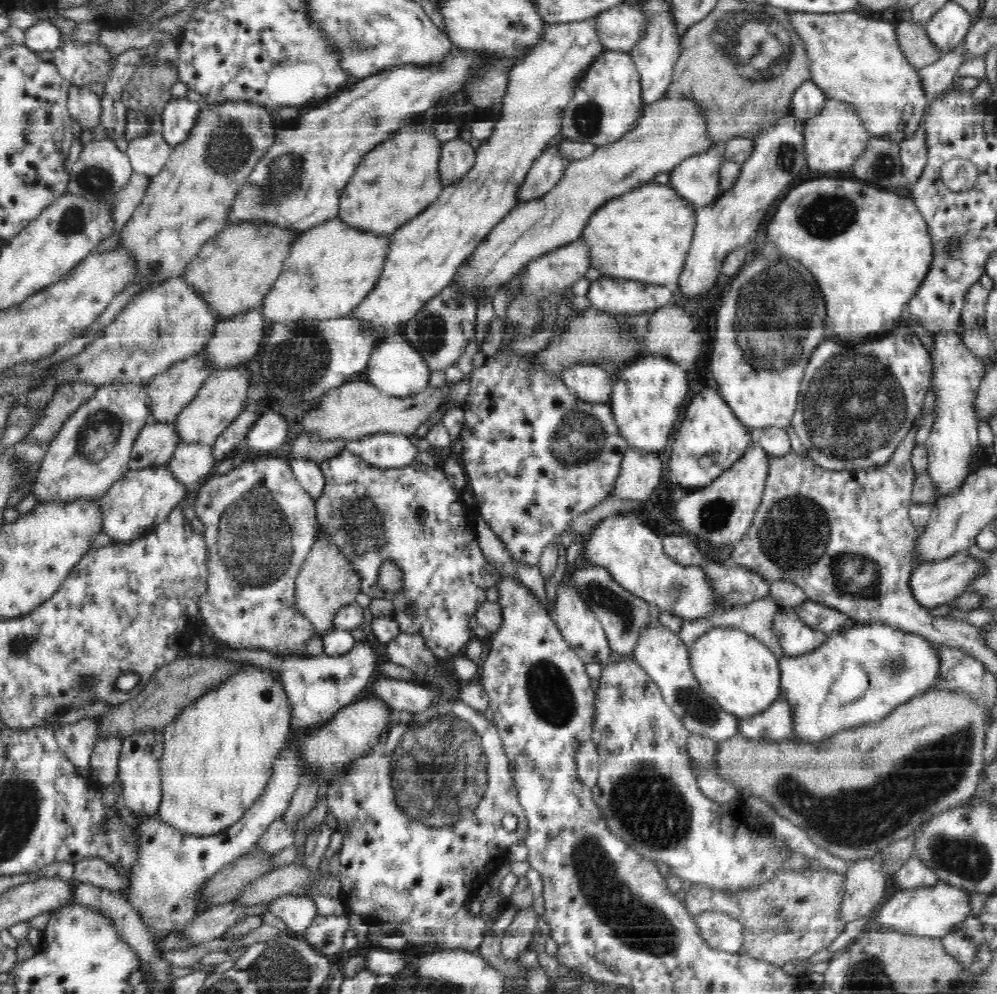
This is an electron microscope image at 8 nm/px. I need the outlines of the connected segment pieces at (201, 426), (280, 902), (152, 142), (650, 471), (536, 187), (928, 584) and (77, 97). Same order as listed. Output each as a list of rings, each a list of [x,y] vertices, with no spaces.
[[[246,363],[225,369],[214,369],[204,382],[194,400],[183,408],[174,420],[177,438],[180,443],[204,443],[213,446],[216,438],[236,418],[244,413],[244,402],[248,400],[248,389],[252,376],[248,375]]]
[[[282,895],[267,902],[266,908],[281,918],[288,926],[288,933],[303,938],[311,926],[317,912],[317,906],[306,895]]]
[[[148,134],[130,141],[125,152],[133,172],[152,178],[164,170],[170,151],[171,147],[160,134]]]
[[[628,447],[620,465],[612,494],[624,500],[639,500],[644,504],[660,484],[662,461],[658,454]]]
[[[559,146],[546,148],[532,164],[524,183],[516,192],[516,204],[543,198],[560,183],[569,162],[560,153]]]
[[[959,552],[958,555],[951,556],[950,559],[942,559],[938,563],[919,564],[910,575],[910,586],[912,595],[916,602],[922,607],[936,612],[936,606],[946,604],[948,600],[954,600],[968,590],[968,582],[976,576],[976,570],[980,568],[980,562],[970,558],[967,552]]]
[[[70,86],[67,98],[71,118],[80,123],[83,130],[93,130],[100,126],[100,96],[88,88]]]

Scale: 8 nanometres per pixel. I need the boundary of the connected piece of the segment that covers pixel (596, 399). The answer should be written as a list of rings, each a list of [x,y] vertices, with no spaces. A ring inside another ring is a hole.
[[[574,364],[562,370],[559,377],[570,392],[584,402],[607,404],[610,400],[613,380],[600,365]]]

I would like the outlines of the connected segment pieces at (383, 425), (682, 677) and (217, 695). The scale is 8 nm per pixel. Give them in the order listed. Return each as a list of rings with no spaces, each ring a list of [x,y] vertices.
[[[367,382],[346,383],[343,387],[328,391],[322,404],[316,410],[308,411],[303,419],[304,428],[312,430],[324,440],[360,440],[376,434],[396,434],[412,436],[430,418],[440,412],[442,402],[448,398],[453,384],[444,384],[442,388],[424,388],[416,395],[407,398],[393,397],[384,394],[376,386]]]
[[[653,609],[648,626],[640,633],[640,640],[637,640],[632,659],[640,664],[644,674],[656,683],[664,702],[692,735],[706,736],[718,742],[736,736],[739,734],[739,719],[728,712],[723,712],[720,706],[717,706],[716,699],[702,690],[691,669],[690,648],[678,637],[677,630],[673,632],[660,625],[659,613]]]
[[[248,665],[240,667],[232,676],[226,677],[221,681],[218,688],[205,692],[201,697],[196,698],[194,702],[185,706],[180,711],[180,716],[176,716],[176,720],[163,730],[164,744],[163,753],[160,757],[159,774],[163,795],[159,804],[159,811],[157,812],[160,820],[168,824],[168,826],[176,828],[181,834],[200,837],[220,834],[220,832],[230,828],[233,824],[238,823],[243,814],[256,802],[256,799],[259,798],[262,791],[266,788],[273,773],[274,761],[288,739],[287,733],[289,732],[291,718],[291,701],[288,700],[283,683],[278,681],[269,672],[269,669]]]

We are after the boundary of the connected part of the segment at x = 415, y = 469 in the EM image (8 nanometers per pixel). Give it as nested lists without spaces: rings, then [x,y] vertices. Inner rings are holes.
[[[342,449],[339,453],[332,455],[328,460],[322,461],[319,465],[324,473],[325,487],[322,494],[315,499],[318,528],[322,533],[326,533],[326,535],[334,541],[336,546],[340,547],[342,553],[346,555],[346,559],[348,559],[348,561],[352,563],[352,566],[354,566],[354,569],[356,569],[356,574],[361,576],[361,592],[368,595],[370,599],[384,599],[392,602],[394,605],[394,615],[392,619],[398,622],[400,631],[412,635],[423,635],[424,643],[426,643],[428,650],[432,651],[434,657],[447,661],[462,654],[466,648],[466,644],[470,642],[469,640],[475,637],[474,632],[469,629],[471,618],[476,615],[478,608],[487,601],[486,590],[497,586],[498,572],[494,566],[492,566],[492,563],[489,563],[485,559],[473,528],[471,528],[468,521],[466,521],[468,514],[466,513],[466,506],[462,501],[461,494],[454,488],[454,484],[448,480],[448,476],[446,476],[442,467],[430,467],[420,461],[416,461],[402,468],[381,469],[364,462],[358,455],[353,455],[348,452],[348,449]],[[383,560],[394,561],[396,565],[402,569],[403,588],[400,592],[382,591],[382,589],[378,587],[377,574]]]

